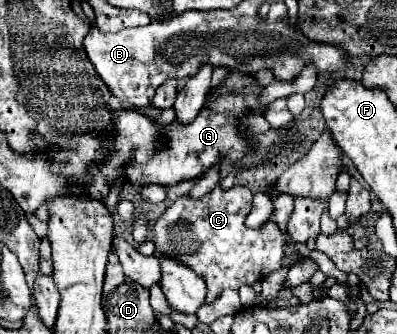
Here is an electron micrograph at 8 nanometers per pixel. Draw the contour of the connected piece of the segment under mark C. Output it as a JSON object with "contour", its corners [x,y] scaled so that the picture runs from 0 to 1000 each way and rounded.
{"contour":[[[547,551],[506,593],[456,587],[385,671],[380,725],[390,731],[390,760],[436,772],[491,808],[521,844],[521,904],[537,904],[567,862],[597,868],[612,850],[632,856],[713,802],[718,719],[698,671],[673,665],[652,689],[617,677],[632,599],[637,581],[617,557],[562,569]]]}

